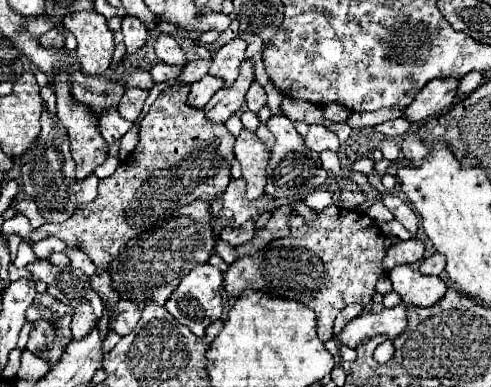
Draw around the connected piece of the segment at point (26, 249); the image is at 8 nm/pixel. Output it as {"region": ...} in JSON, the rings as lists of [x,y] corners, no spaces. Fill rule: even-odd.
{"region":[[[20,243],[20,249],[18,249],[18,257],[16,257],[16,267],[24,267],[24,265],[28,265],[28,263],[32,263],[32,261],[36,261],[36,257],[34,257],[34,253],[32,253],[32,245],[30,243]]]}

